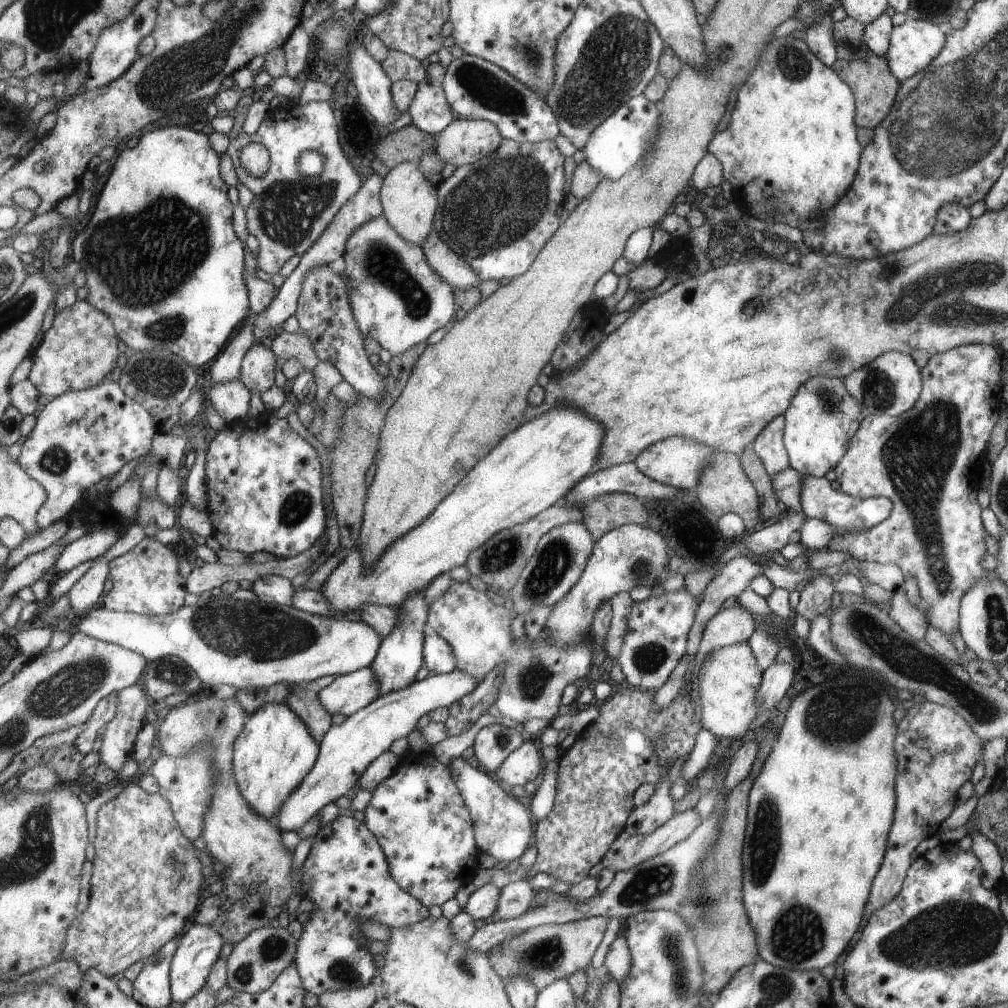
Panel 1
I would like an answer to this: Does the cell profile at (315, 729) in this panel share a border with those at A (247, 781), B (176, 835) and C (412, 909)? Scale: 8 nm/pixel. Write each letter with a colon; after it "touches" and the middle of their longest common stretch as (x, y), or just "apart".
A: touches (300, 719)
B: apart
C: apart

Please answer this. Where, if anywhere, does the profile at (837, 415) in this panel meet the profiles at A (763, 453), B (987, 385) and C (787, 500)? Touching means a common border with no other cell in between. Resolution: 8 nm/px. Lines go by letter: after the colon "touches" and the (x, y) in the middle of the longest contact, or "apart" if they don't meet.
A: touches (787, 456)
B: touches (847, 444)
C: touches (795, 470)

